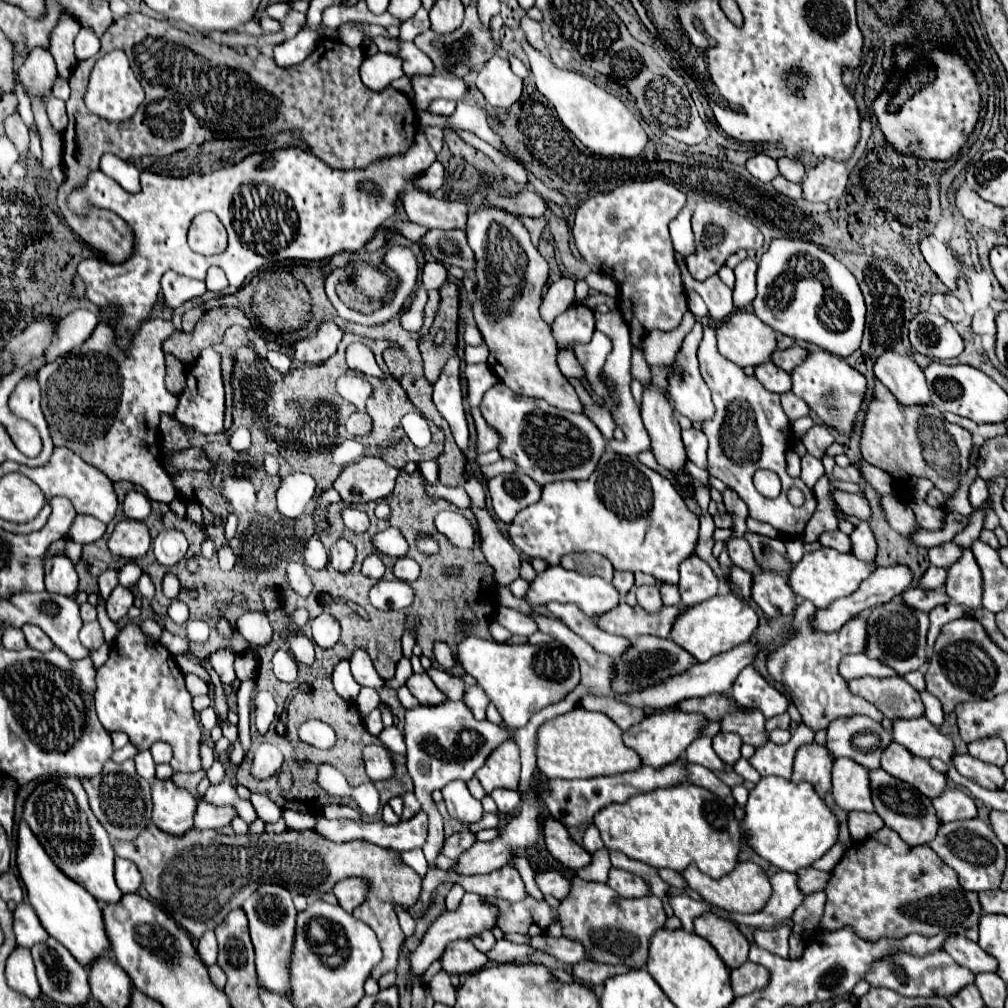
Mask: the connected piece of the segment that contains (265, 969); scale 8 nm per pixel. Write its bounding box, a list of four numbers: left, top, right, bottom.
[244,885,296,997]

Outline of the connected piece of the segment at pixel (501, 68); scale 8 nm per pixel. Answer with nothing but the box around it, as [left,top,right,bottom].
[476,55,522,109]

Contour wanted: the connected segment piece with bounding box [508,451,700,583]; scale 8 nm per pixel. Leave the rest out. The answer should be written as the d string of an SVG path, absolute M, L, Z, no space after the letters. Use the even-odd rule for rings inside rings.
M606 451L596 471L586 481L556 481L542 487L542 499L520 511L508 527L510 541L518 551L528 557L540 557L548 565L558 565L560 559L576 551L594 551L608 557L614 569L622 571L642 571L654 575L658 581L678 583L678 565L694 553L698 541L698 517L684 505L682 497L676 493L672 483L658 475L656 471L642 465L636 457L622 457Z

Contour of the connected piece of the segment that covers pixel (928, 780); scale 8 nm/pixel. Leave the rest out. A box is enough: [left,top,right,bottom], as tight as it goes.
[882,743,948,797]

